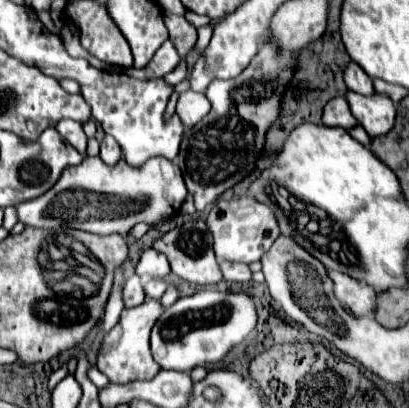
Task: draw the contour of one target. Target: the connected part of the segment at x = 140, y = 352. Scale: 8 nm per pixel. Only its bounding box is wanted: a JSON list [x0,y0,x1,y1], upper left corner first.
[98,298,166,384]

